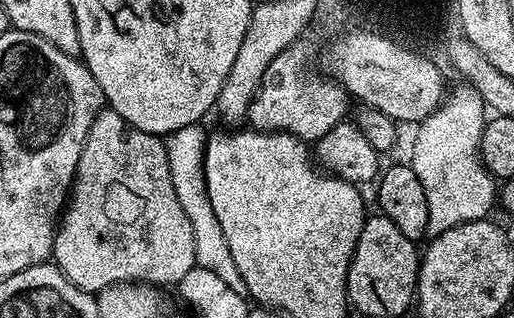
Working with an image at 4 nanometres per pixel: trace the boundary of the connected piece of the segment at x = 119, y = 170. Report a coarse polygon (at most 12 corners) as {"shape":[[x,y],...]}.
{"shape":[[101,109],[54,230],[95,295],[196,267],[165,140]]}

